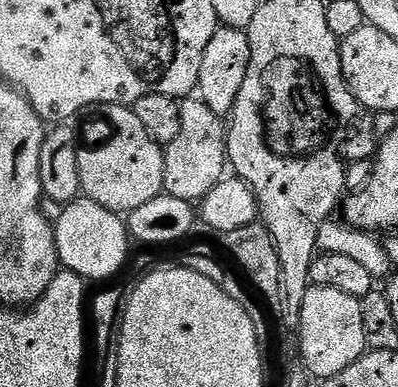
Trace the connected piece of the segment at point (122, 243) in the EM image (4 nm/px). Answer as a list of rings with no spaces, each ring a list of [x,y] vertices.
[[[78,198],[64,205],[60,209],[61,217],[55,220],[53,233],[55,234],[55,242],[57,243],[57,258],[60,267],[67,272],[74,272],[82,276],[87,282],[93,280],[109,280],[121,267],[125,264],[125,259],[129,256],[129,244],[131,245],[131,237],[126,221],[120,215],[111,210],[107,210],[103,206],[99,206],[99,202],[88,198]]]

